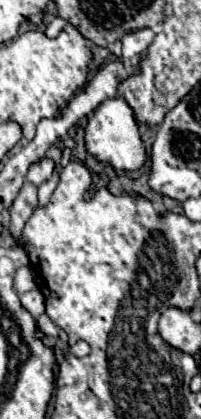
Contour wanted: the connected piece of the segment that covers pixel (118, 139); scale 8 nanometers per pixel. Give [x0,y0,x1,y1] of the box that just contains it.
[86,97,146,171]

